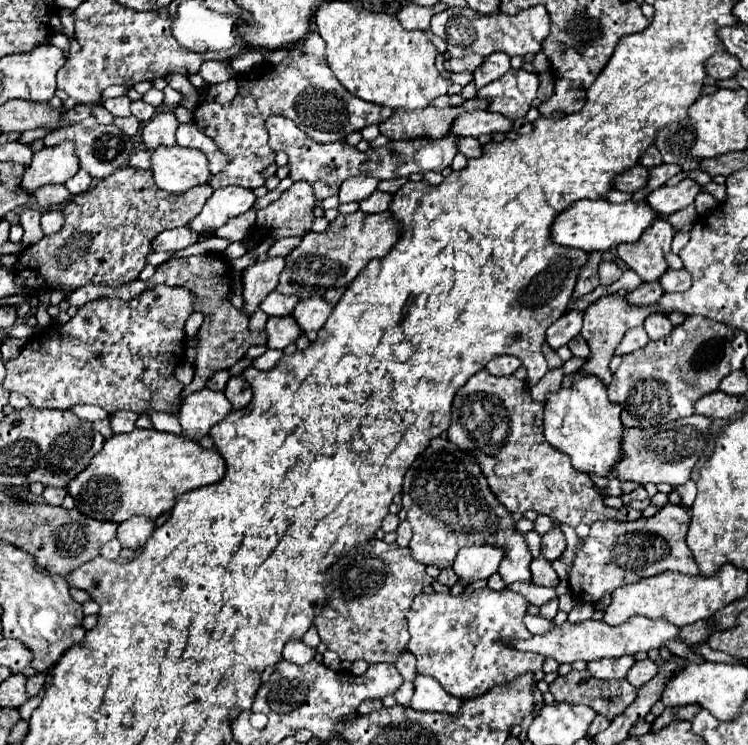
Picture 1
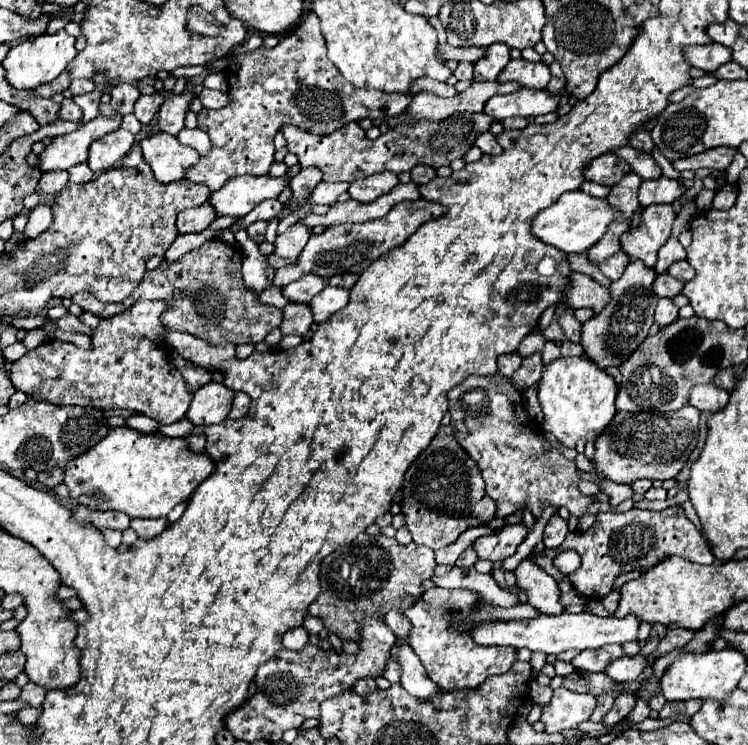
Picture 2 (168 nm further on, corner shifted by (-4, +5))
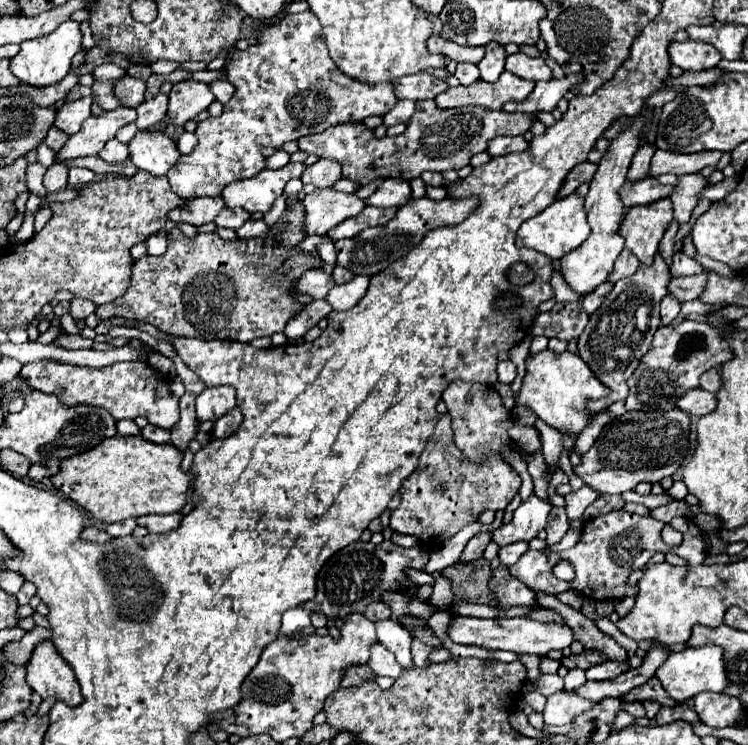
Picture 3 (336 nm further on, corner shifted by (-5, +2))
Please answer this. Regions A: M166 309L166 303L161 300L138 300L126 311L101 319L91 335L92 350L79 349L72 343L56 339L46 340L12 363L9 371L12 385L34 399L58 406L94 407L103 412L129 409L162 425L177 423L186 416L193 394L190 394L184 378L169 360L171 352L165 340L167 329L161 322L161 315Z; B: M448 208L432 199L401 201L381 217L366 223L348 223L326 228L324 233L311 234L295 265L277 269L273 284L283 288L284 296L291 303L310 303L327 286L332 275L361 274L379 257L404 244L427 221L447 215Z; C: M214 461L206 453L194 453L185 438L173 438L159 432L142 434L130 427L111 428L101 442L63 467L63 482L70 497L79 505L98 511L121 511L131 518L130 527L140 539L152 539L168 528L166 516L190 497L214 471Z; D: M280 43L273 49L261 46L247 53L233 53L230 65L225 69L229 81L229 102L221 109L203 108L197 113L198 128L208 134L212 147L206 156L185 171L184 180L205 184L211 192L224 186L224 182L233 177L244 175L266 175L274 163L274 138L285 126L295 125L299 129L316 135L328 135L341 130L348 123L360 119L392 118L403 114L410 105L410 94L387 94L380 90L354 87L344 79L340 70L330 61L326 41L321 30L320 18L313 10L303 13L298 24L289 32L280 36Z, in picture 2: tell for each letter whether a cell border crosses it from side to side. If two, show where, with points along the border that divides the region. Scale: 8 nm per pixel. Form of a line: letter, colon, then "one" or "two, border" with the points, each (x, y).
A: one
B: two, border (326, 282), (315, 273), (305, 273), (300, 278), (282, 287)
C: two, border (165, 518), (160, 516), (134, 517), (131, 519)
D: one

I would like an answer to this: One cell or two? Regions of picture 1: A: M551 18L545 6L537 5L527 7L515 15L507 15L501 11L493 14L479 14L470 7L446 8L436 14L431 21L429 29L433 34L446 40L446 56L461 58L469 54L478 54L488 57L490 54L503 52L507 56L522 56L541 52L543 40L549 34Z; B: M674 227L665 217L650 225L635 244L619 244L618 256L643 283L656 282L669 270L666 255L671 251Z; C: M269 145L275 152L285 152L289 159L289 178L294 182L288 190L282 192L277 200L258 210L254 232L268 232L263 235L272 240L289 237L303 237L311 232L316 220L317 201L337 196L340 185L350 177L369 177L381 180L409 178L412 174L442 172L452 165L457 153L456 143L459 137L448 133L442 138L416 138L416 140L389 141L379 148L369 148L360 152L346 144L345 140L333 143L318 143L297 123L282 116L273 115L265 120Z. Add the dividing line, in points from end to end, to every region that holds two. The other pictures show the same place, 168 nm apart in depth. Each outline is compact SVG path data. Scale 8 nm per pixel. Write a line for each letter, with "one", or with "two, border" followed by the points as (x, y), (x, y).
A: one
B: one
C: two, border (294, 182), (298, 180), (305, 181), (311, 187), (313, 195), (317, 200)

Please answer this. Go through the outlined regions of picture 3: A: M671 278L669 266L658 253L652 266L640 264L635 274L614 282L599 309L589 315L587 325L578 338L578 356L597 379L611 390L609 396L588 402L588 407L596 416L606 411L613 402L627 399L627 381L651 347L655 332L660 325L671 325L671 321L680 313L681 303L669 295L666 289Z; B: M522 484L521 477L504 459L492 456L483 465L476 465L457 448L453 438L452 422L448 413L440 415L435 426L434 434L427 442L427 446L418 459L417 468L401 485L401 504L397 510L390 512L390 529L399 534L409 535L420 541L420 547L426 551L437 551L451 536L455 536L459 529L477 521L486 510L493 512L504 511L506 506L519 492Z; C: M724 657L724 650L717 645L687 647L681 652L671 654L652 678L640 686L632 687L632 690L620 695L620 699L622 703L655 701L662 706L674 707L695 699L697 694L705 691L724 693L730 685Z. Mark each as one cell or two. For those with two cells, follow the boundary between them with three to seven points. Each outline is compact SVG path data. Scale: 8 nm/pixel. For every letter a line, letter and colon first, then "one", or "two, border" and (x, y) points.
A: two, border (667, 293), (660, 300), (659, 305), (659, 321), (661, 324)
B: one
C: two, border (654, 676), (664, 689), (676, 703)

